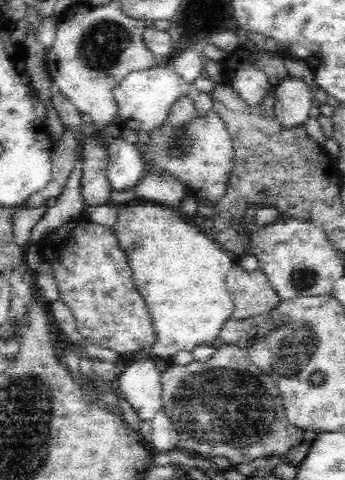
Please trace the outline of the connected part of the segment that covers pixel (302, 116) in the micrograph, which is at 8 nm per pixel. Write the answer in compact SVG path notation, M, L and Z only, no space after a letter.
M288 74L288 78L276 86L274 90L274 112L278 122L284 128L294 128L294 126L304 126L306 120L310 118L310 108L314 108L318 102L314 100L314 94L310 88L300 80Z

